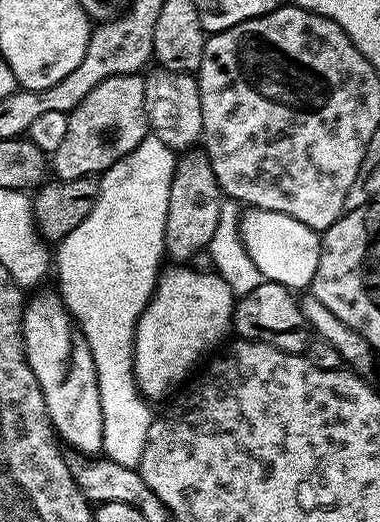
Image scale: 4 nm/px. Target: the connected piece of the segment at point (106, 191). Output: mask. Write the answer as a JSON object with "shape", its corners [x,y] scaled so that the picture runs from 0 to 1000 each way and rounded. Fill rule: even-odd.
{"shape":[[[392,259],[363,274],[347,289],[311,312],[300,312],[261,341],[263,372],[247,389],[247,404],[184,443],[155,464],[147,485],[147,531],[158,536],[153,559],[168,586],[189,603],[189,613],[216,634],[247,680],[247,703],[258,726],[258,757],[268,772],[274,816],[271,874],[321,895],[361,897],[374,879],[374,864],[389,847],[389,828],[405,805],[403,778],[368,759],[358,739],[358,720],[347,716],[347,674],[358,648],[358,615],[387,588],[400,559],[411,554],[411,534],[426,521],[421,498],[434,498],[432,444],[437,443],[437,404],[447,397],[447,351],[468,301],[455,285],[437,282],[426,266]]]}

